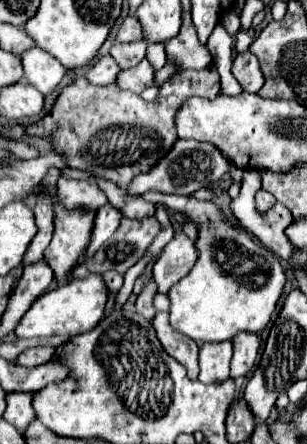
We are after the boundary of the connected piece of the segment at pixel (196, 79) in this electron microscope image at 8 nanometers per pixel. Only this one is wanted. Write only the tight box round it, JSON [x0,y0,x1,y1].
[26,63,220,189]

